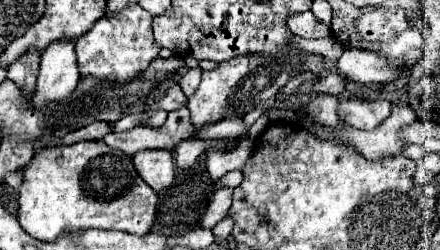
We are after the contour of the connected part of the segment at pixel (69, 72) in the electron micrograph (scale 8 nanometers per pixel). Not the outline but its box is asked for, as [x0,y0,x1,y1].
[32,42,80,108]

